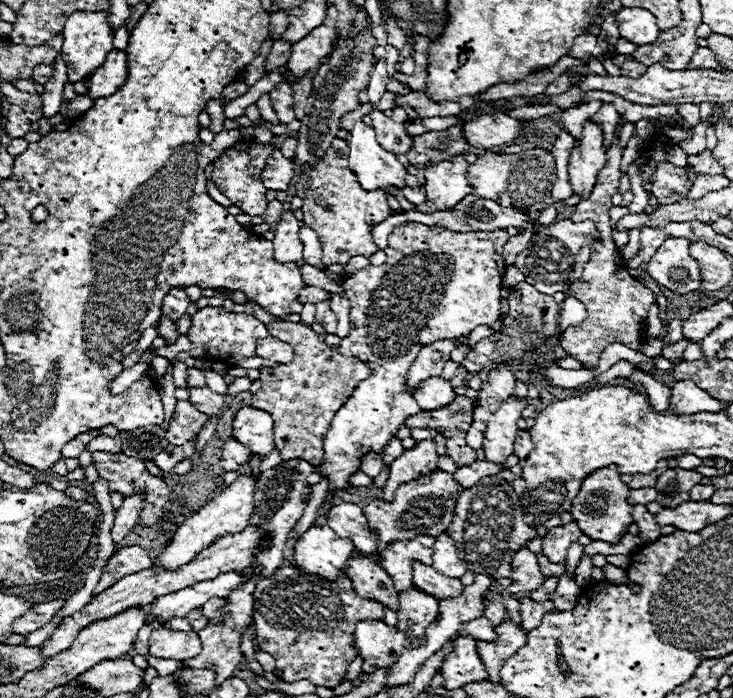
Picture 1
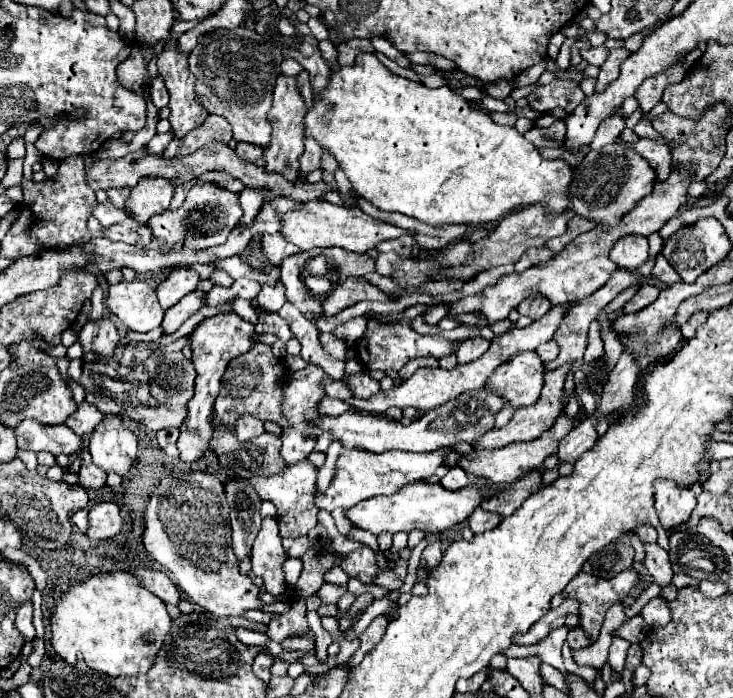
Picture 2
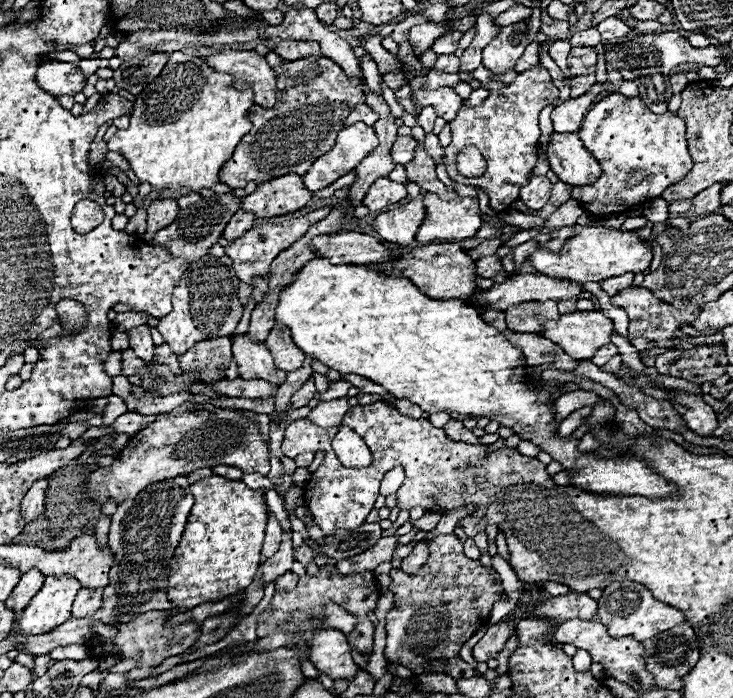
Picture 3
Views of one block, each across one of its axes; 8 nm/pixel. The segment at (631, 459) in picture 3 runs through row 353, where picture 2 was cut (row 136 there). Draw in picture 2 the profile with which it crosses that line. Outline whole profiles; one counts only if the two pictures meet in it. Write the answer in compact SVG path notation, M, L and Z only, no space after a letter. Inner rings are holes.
M358 54L356 62L352 66L340 66L338 70L332 70L326 88L322 88L322 92L314 92L314 102L312 106L306 110L304 116L304 136L316 140L324 150L328 150L336 162L340 164L340 168L346 172L354 192L362 198L366 198L368 202L372 202L374 206L378 206L380 210L388 210L388 212L400 212L406 214L410 218L416 218L424 224L430 226L442 226L442 224L486 224L486 222L494 222L498 218L502 218L506 212L516 210L520 206L528 206L528 204L544 204L550 212L562 212L570 206L568 200L568 184L570 184L570 166L564 160L544 160L538 150L522 136L516 132L516 128L510 126L500 126L496 124L488 114L472 110L466 100L458 94L454 94L450 88L442 86L442 88L426 88L420 82L412 82L408 78L396 76L392 74L374 54Z

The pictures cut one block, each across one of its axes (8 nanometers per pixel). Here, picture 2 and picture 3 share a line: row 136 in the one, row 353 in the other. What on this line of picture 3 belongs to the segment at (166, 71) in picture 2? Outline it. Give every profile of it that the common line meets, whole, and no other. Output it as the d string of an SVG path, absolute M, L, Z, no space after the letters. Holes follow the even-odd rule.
M202 256L194 260L172 292L172 312L158 320L158 332L168 342L174 354L184 354L202 340L230 336L242 318L242 304L238 302L238 278L228 256Z

